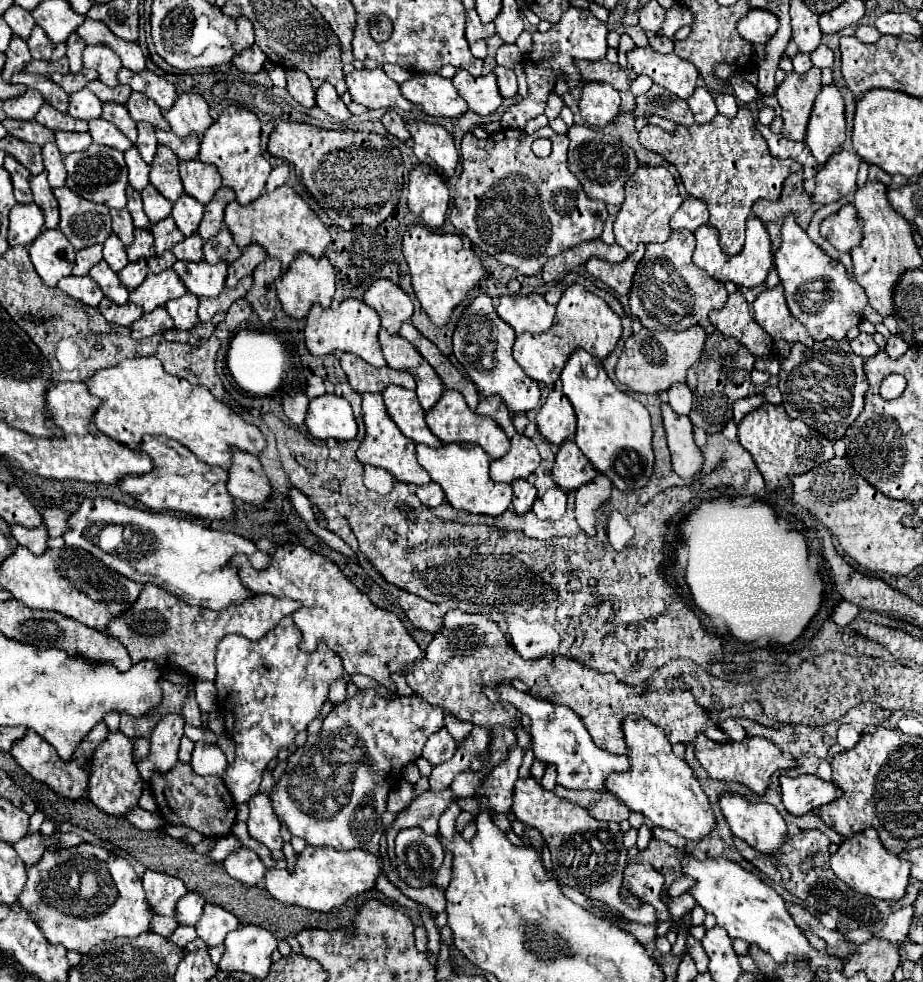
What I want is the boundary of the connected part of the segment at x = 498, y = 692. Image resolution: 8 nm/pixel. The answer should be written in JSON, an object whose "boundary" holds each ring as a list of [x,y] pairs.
{"boundary":[[[513,686],[485,688],[485,696],[489,700],[505,700],[531,718],[535,758],[543,760],[545,764],[557,764],[557,784],[565,788],[577,788],[577,790],[587,790],[587,788],[605,790],[603,780],[607,778],[611,770],[617,770],[617,772],[629,770],[627,756],[617,756],[599,748],[589,736],[583,720],[571,708],[561,706],[561,704],[549,704],[547,700],[539,700],[531,696],[529,692],[521,692]]]}

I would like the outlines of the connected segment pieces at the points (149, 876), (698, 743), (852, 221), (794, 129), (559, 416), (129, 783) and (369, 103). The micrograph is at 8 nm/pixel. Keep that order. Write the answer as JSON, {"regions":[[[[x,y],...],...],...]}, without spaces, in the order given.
{"regions":[[[[147,870],[143,876],[143,890],[147,904],[151,904],[151,912],[177,920],[177,902],[187,894],[181,880],[169,874]]],[[[697,736],[693,744],[695,744],[695,758],[701,762],[701,766],[709,772],[711,778],[741,782],[757,794],[765,792],[773,772],[789,770],[797,766],[797,760],[793,756],[781,752],[779,748],[775,748],[775,744],[771,744],[771,740],[761,738],[761,736],[745,736],[741,742],[735,742],[735,740],[713,742],[705,736]]],[[[845,204],[839,212],[827,216],[821,222],[821,236],[829,240],[839,252],[851,252],[861,244],[861,230],[857,224],[857,210],[853,204]]],[[[811,68],[805,74],[789,72],[783,80],[783,84],[777,86],[777,100],[781,104],[781,118],[783,118],[783,130],[781,134],[787,140],[803,140],[807,120],[811,116],[813,102],[817,94],[821,92],[821,70]]],[[[553,390],[547,396],[547,402],[537,412],[537,426],[541,436],[551,444],[561,444],[575,438],[577,418],[571,402],[561,390]]],[[[109,730],[107,740],[95,748],[95,760],[91,760],[91,776],[87,784],[89,800],[111,816],[123,816],[127,810],[137,806],[137,798],[141,796],[141,780],[139,772],[133,764],[133,744],[121,730]]],[[[383,68],[375,70],[353,70],[345,76],[353,102],[367,108],[401,108],[413,110],[413,104],[401,94],[399,84],[391,80]]]]}

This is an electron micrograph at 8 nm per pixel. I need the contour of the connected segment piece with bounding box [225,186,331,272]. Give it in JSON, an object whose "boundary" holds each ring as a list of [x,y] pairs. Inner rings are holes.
{"boundary":[[[279,186],[273,192],[265,192],[247,206],[241,206],[239,202],[227,204],[225,224],[241,248],[249,246],[253,242],[261,244],[271,258],[281,260],[283,272],[289,268],[289,264],[293,262],[293,258],[299,252],[309,252],[311,256],[317,256],[317,258],[323,256],[323,252],[331,240],[329,230],[323,226],[323,222],[317,218],[317,214],[289,186]]]}

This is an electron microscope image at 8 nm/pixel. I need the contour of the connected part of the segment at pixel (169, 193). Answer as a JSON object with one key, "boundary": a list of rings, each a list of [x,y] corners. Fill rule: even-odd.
{"boundary":[[[159,146],[151,164],[151,184],[171,202],[177,202],[177,198],[183,194],[177,166],[179,158],[167,146]]]}

